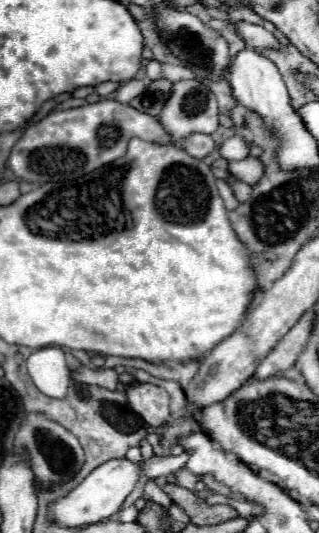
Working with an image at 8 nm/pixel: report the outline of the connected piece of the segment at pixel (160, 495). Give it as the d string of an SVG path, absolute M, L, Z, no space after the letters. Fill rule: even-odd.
M148 480L148 484L146 484L146 490L144 490L144 498L146 500L152 500L152 502L156 502L156 504L160 504L160 506L164 506L166 510L170 508L170 504L172 504L172 500L168 498L168 494L162 490L162 486L160 486L160 480Z

